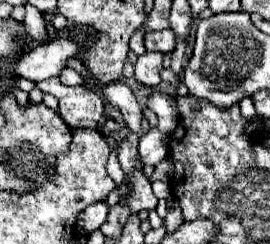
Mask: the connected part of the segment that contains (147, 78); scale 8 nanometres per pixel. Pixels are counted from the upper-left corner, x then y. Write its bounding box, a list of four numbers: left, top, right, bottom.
[135,53,163,87]

